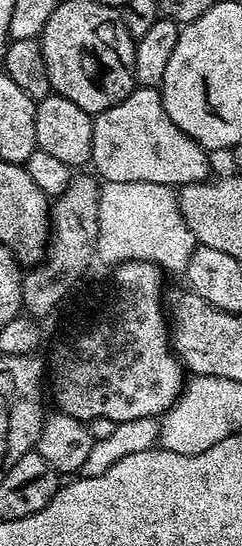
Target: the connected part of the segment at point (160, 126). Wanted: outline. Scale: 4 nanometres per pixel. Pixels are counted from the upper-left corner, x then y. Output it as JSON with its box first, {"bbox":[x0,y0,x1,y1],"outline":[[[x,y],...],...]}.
{"bbox":[90,87,211,186],"outline":[[[135,87],[124,102],[116,102],[116,106],[97,113],[93,122],[90,164],[105,182],[152,182],[181,186],[201,184],[211,175],[211,157],[205,148],[188,138],[188,134],[184,134],[172,118],[168,118],[158,88]]]}

